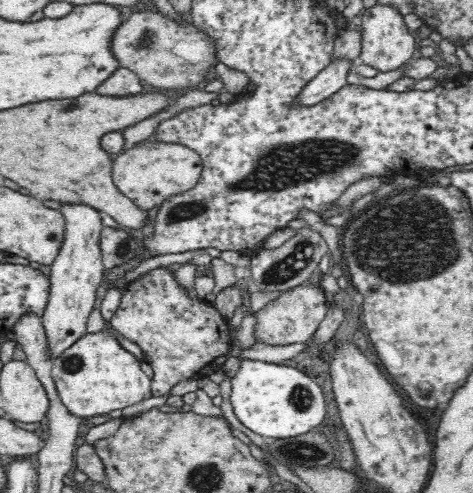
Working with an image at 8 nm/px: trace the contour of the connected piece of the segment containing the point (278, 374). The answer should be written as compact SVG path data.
M260 360L242 362L242 368L231 380L230 402L238 420L265 439L285 439L309 433L322 424L326 413L324 395L312 378L293 367Z

